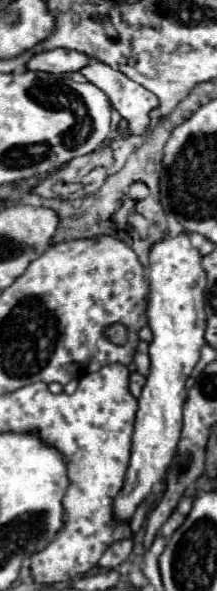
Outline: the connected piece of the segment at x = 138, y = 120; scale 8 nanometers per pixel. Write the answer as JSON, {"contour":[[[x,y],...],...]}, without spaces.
{"contour":[[[91,59],[81,73],[109,97],[111,105],[127,121],[131,135],[147,133],[151,121],[149,113],[159,107],[159,99],[151,91],[97,59]]]}

